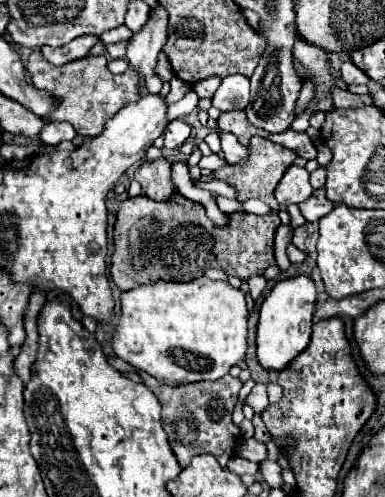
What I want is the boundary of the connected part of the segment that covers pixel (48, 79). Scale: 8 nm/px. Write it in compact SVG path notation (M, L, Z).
M32 52L26 70L30 72L32 84L36 88L48 90L58 98L58 110L50 114L50 120L64 120L74 126L74 130L86 138L94 138L104 130L104 124L124 106L140 100L140 74L136 70L126 70L124 74L112 74L106 68L106 58L82 58L68 62L66 66L50 66L40 52Z

